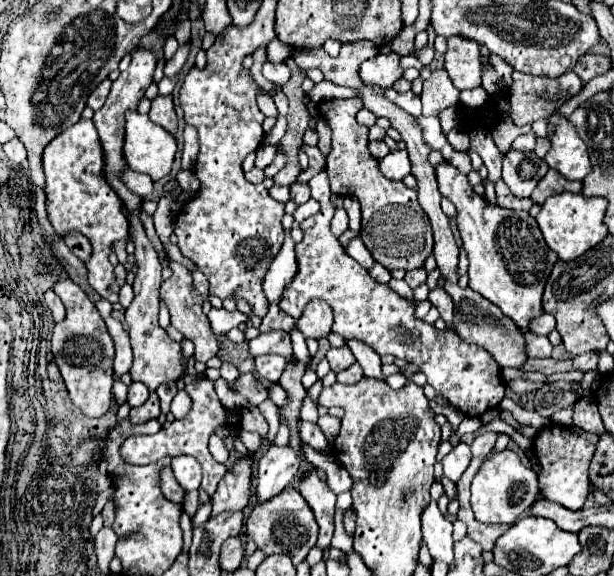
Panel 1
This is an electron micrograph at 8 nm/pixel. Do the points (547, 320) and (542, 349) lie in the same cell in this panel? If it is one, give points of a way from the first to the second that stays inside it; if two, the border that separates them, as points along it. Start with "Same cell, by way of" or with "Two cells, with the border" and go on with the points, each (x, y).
Two cells, with the border (530, 331), (534, 332), (535, 334), (538, 334), (539, 336), (548, 336)

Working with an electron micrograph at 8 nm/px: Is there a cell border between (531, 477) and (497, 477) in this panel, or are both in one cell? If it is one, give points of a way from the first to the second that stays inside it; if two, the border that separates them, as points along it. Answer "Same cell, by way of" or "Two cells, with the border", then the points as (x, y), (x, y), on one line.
Same cell, by way of (514, 471)

